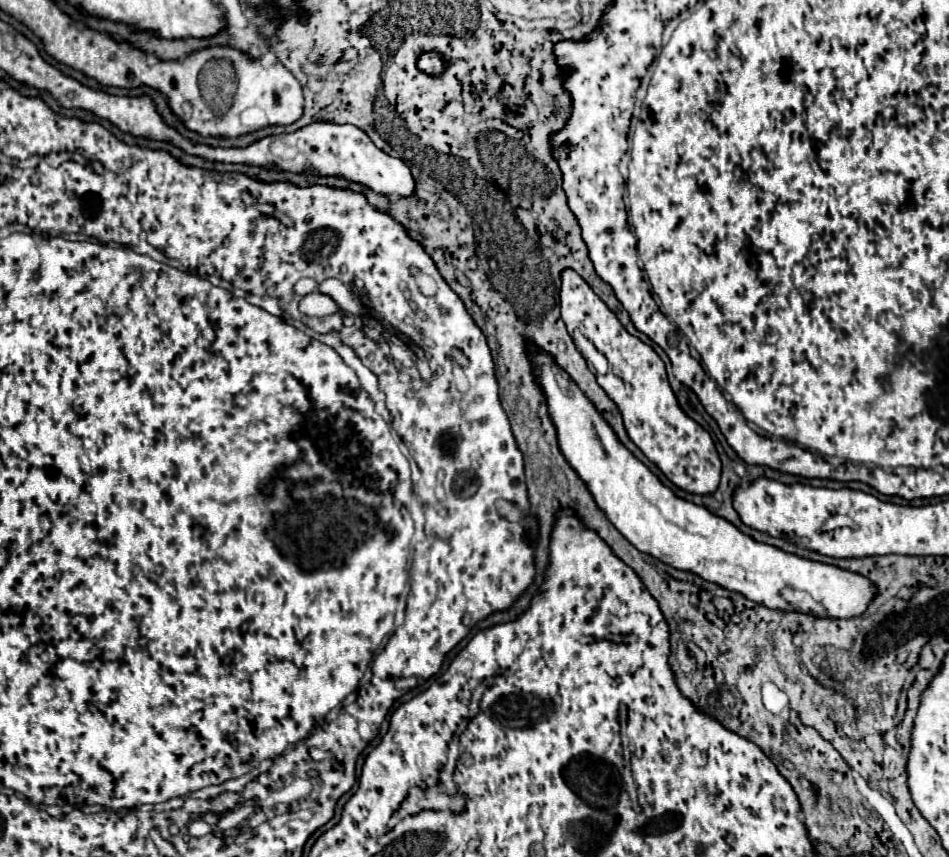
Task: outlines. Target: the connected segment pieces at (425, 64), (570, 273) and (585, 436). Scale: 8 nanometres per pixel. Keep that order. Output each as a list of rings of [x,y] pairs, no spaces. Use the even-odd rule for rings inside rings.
[[[433,52],[421,54],[421,58],[417,60],[417,66],[419,66],[419,70],[423,70],[423,72],[427,72],[431,76],[437,76],[437,74],[441,74],[445,70],[445,62]]]
[[[563,270],[561,282],[563,282],[563,286],[561,286],[561,318],[563,318],[570,335],[575,331],[583,332],[595,344],[595,348],[599,352],[603,352],[605,358],[609,360],[609,372],[605,376],[597,376],[597,382],[609,394],[609,398],[617,404],[617,408],[621,410],[629,438],[641,448],[641,452],[653,464],[659,466],[659,470],[677,488],[691,492],[691,494],[713,494],[713,490],[717,490],[719,478],[721,478],[719,454],[715,450],[715,444],[713,444],[709,432],[681,410],[681,406],[679,406],[679,402],[669,386],[665,364],[659,358],[659,354],[651,346],[641,342],[639,338],[631,336],[621,326],[617,316],[607,308],[607,304],[589,288],[589,284],[575,270]]]
[[[535,350],[533,366],[535,378],[547,396],[549,416],[557,428],[561,452],[587,484],[597,506],[637,550],[651,554],[673,568],[689,570],[731,592],[739,592],[771,610],[797,612],[781,596],[781,590],[791,586],[793,590],[805,590],[815,602],[821,602],[827,608],[829,618],[847,620],[865,614],[869,602],[877,596],[877,588],[869,582],[869,578],[757,542],[725,518],[705,510],[705,506],[697,506],[675,496],[671,488],[667,488],[617,440],[615,432],[597,408],[549,354]]]

